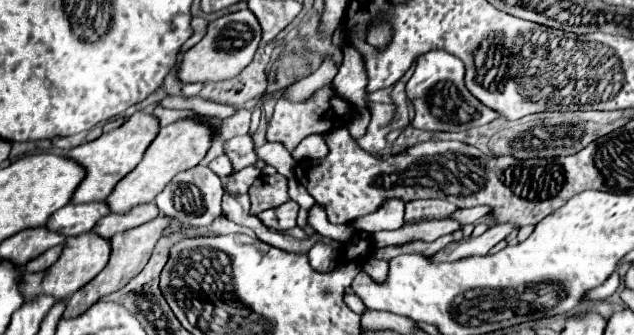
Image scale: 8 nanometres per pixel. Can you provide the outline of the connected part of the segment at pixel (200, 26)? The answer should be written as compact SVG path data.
M194 17L192 19L192 29L194 29L194 35L182 45L182 53L186 53L190 47L194 47L204 35L206 35L206 27L208 27L208 21L202 19L202 17Z

